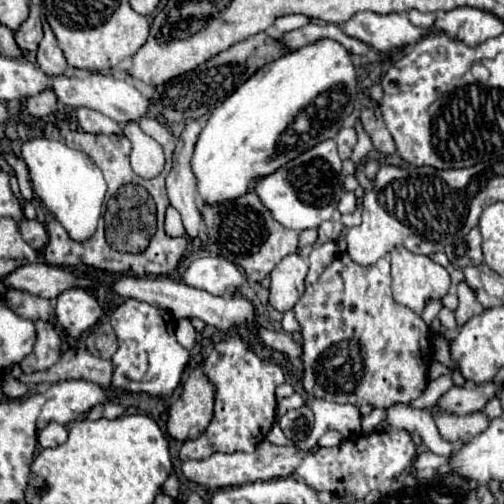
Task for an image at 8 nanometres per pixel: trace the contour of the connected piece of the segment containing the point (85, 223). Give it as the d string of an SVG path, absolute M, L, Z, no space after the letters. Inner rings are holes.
M46 137L26 141L22 147L22 159L30 171L34 195L42 199L44 207L60 221L70 237L74 237L74 241L86 241L86 237L92 237L106 195L106 181L94 161L82 151L70 149L66 143Z

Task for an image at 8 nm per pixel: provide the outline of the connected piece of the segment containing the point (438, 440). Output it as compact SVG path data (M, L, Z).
M392 405L388 409L388 423L396 429L404 429L404 431L410 431L410 433L418 433L422 435L422 441L424 445L436 453L436 455L448 455L452 453L454 449L459 446L454 443L448 443L440 433L438 433L438 427L434 423L434 417L428 413L428 411L422 411L422 409L412 409L408 405Z

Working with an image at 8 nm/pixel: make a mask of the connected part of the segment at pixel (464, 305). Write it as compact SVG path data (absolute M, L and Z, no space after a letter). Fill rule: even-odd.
M466 281L458 283L456 285L456 295L458 295L458 309L456 309L456 319L458 319L458 325L466 323L470 317L474 315L480 315L484 313L484 307L480 305L480 301L476 299L474 291L466 285Z

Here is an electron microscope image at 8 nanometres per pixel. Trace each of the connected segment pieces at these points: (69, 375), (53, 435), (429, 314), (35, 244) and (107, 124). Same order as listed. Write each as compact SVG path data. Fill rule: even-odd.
M70 347L68 351L62 353L60 361L50 369L20 377L20 381L26 385L58 383L66 379L86 379L104 389L112 389L112 361L94 357L84 347Z
M50 421L40 433L38 433L38 443L42 447L56 447L64 443L68 437L68 429L56 421Z
M430 299L430 301L426 301L426 309L424 309L424 313L422 313L422 319L430 325L432 319L438 315L440 309L442 309L442 301L438 301L438 299Z
M22 219L20 233L22 233L22 239L36 251L40 251L48 241L48 233L46 233L44 225L40 221L36 221L36 219L32 219L32 221L30 219Z
M76 115L78 125L86 131L86 133L122 133L122 127L118 127L114 121L100 117L100 115ZM86 125L86 127L84 127Z

